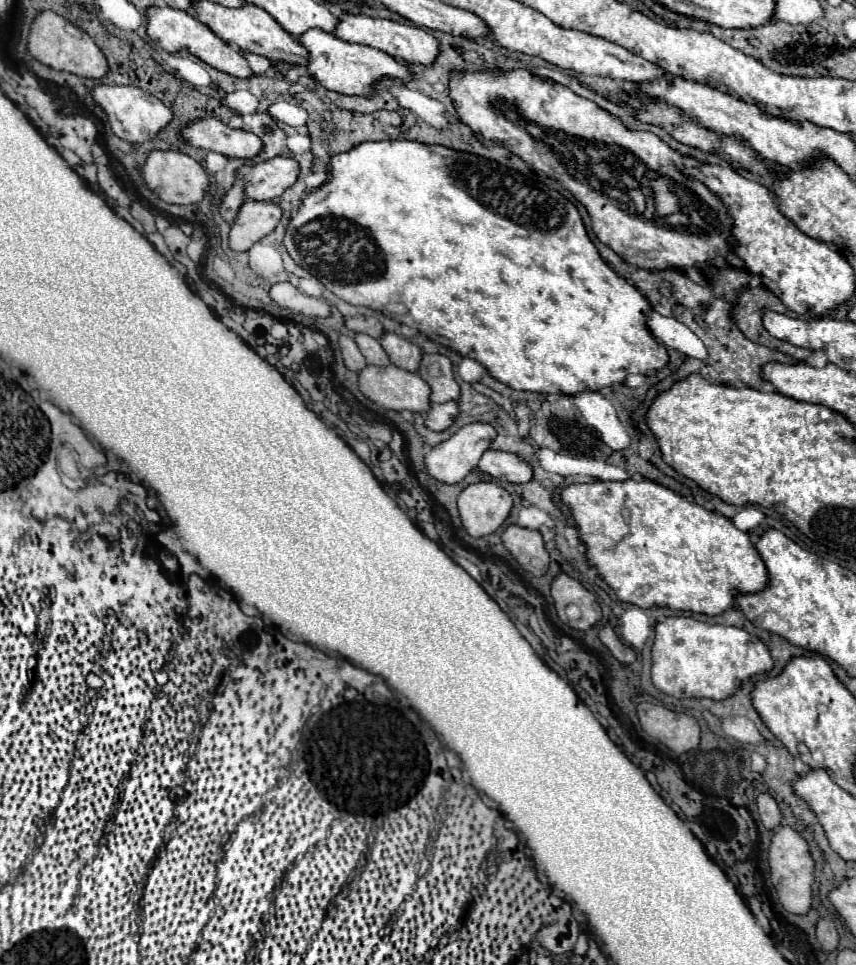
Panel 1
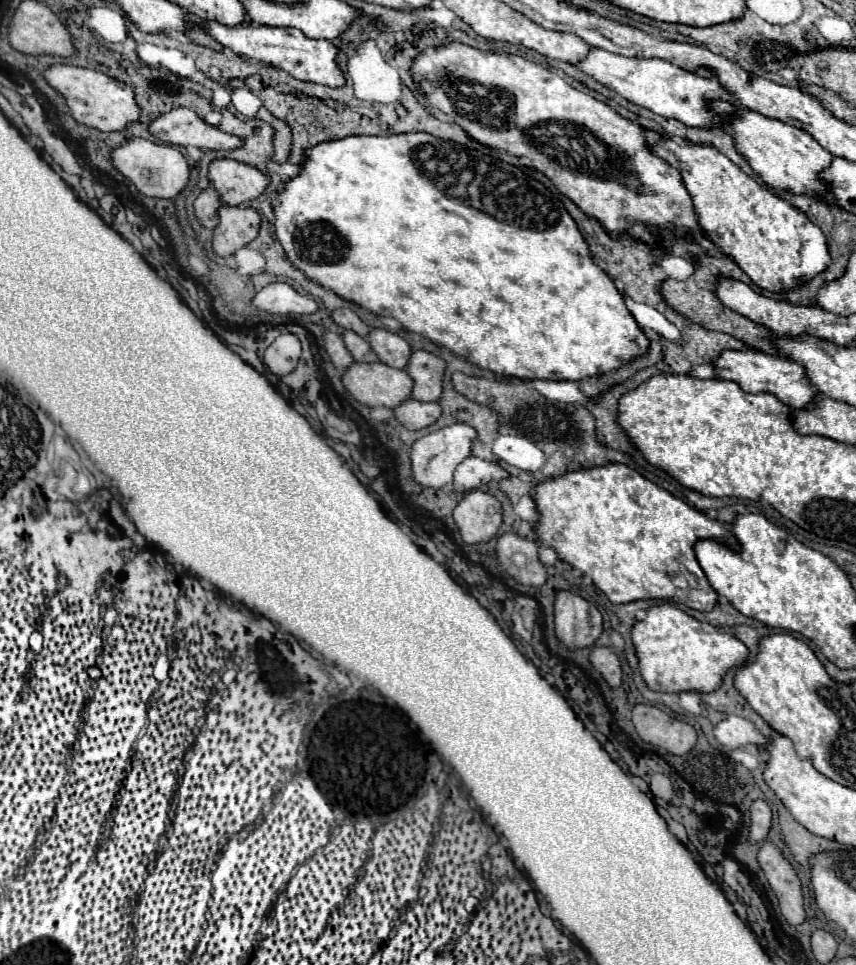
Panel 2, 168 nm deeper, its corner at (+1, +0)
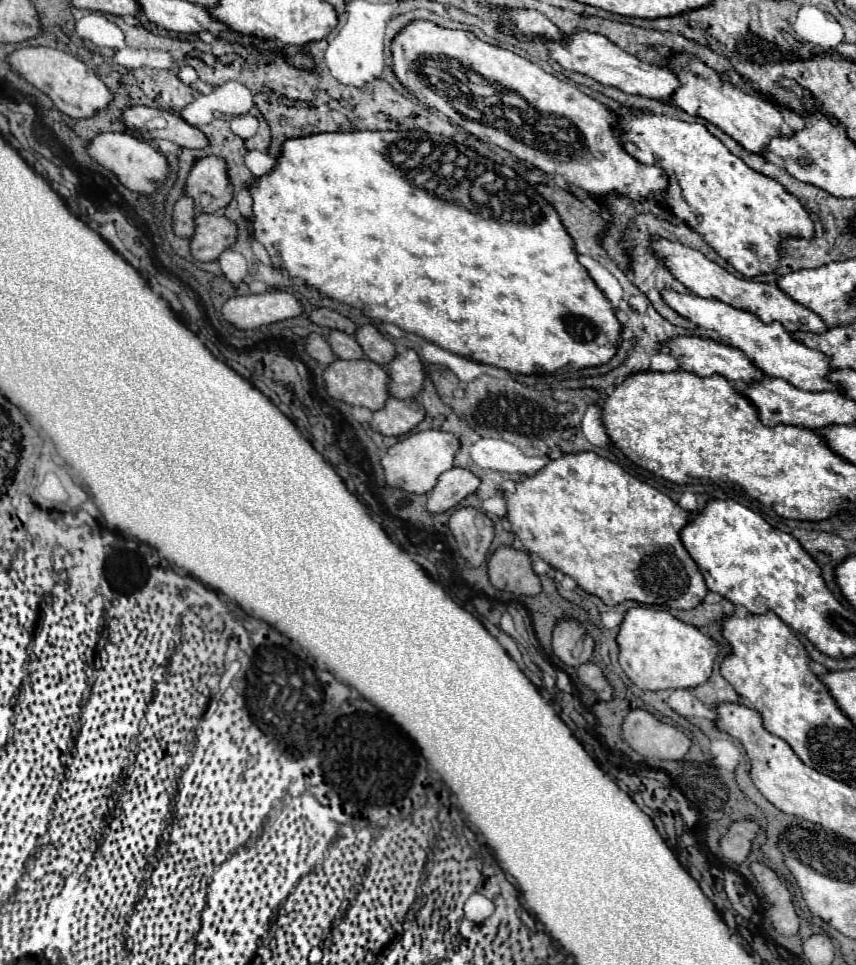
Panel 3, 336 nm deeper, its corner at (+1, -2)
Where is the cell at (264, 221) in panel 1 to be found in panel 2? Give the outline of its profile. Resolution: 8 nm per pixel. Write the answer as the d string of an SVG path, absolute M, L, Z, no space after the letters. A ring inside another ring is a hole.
M220 207L212 237L214 253L220 257L232 255L236 249L256 239L258 227L260 215L252 207Z

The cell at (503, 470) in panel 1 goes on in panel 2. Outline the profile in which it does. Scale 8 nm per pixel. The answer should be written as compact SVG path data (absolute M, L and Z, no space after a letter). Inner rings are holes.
M468 457L454 471L452 491L454 493L466 493L466 491L478 489L480 483L500 481L504 477L508 477L508 473L500 465L488 463L488 461L482 461L482 459Z

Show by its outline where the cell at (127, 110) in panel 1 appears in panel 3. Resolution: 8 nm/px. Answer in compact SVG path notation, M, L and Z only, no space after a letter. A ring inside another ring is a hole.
M24 47L16 49L8 57L8 61L20 77L24 77L28 83L46 93L54 101L54 105L68 117L96 117L98 111L106 109L114 101L114 93L110 93L110 89L96 77L96 73L90 67L64 51L50 47Z

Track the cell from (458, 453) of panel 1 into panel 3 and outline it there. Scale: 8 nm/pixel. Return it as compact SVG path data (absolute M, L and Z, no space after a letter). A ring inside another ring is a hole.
M428 429L398 441L382 457L382 467L386 473L386 483L408 493L430 493L438 483L438 477L454 467L454 455L460 449L460 435L446 433L440 429Z

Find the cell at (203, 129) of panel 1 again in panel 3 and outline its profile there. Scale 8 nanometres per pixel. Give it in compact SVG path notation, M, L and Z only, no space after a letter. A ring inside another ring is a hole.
M130 107L124 111L128 129L140 129L146 139L166 139L186 149L204 149L210 145L206 135L194 125L186 123L182 115L152 107Z

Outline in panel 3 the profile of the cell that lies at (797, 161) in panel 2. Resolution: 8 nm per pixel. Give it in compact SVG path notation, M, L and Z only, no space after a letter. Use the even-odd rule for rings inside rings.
M684 53L672 59L672 63L678 67L676 75L682 81L682 87L672 95L670 103L684 109L688 115L708 119L726 135L730 135L736 143L740 143L748 153L766 155L766 141L770 141L770 137L778 137L778 133L782 133L782 137L786 137L786 133L794 133L794 129L788 127L788 123L782 119L780 109L772 101L732 87L730 83L722 81L714 69L706 67L694 55Z

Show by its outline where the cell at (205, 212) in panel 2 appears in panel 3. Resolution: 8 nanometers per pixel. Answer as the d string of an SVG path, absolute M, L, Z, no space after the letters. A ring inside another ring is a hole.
M182 195L178 203L174 205L174 233L180 237L194 237L194 201L190 197Z

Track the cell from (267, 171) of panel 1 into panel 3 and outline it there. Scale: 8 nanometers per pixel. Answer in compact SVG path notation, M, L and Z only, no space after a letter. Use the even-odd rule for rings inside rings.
M204 157L196 161L188 179L186 195L194 197L196 211L218 213L232 201L234 187L226 177L226 165L218 157Z

